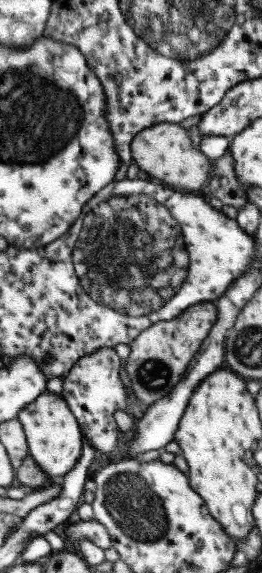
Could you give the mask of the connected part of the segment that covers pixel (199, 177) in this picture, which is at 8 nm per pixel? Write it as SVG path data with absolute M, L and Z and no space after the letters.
M160 122L139 131L129 145L131 160L148 177L160 179L168 187L184 192L199 193L204 181L209 178L211 161L199 150L192 147L189 132L179 123Z

